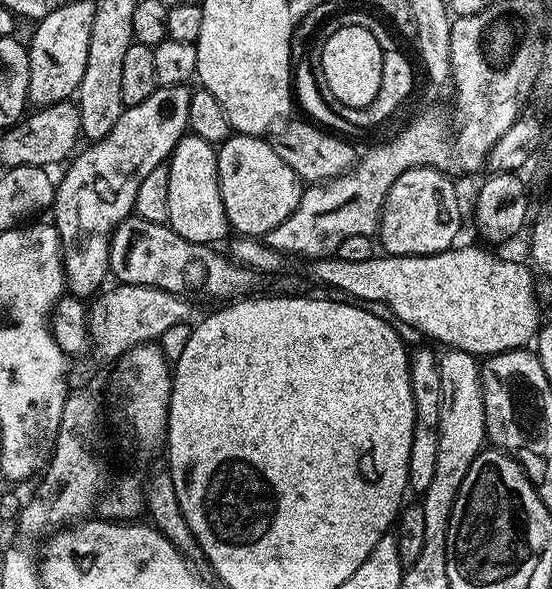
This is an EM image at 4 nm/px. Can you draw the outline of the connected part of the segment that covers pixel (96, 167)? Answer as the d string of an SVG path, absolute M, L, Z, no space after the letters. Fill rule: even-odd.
M189 85L159 86L148 100L125 107L112 130L102 139L91 141L83 154L75 153L65 167L67 170L62 179L57 179L52 225L60 236L62 267L71 295L89 299L108 278L110 235L125 218L134 214L136 188L140 188L144 176L148 176L152 168L163 165L174 153L183 134L187 133L191 93Z

